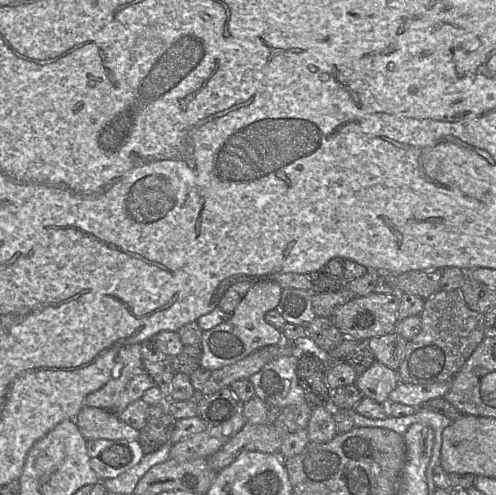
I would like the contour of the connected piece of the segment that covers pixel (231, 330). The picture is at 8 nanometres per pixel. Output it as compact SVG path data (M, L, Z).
M275 280L256 283L247 291L227 321L203 331L200 367L214 371L234 364L263 347L281 343L284 340L282 332L265 321L265 314L278 305L281 292Z

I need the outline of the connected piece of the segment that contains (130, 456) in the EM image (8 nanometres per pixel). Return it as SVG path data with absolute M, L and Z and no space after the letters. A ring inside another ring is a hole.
M87 440L86 448L90 458L99 457L110 467L109 479L126 472L144 456L138 440Z

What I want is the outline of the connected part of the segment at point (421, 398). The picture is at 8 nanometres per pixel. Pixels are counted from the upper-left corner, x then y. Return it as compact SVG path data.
M451 381L430 385L400 382L389 394L388 400L392 403L399 403L418 408L429 400L444 397L450 388Z

